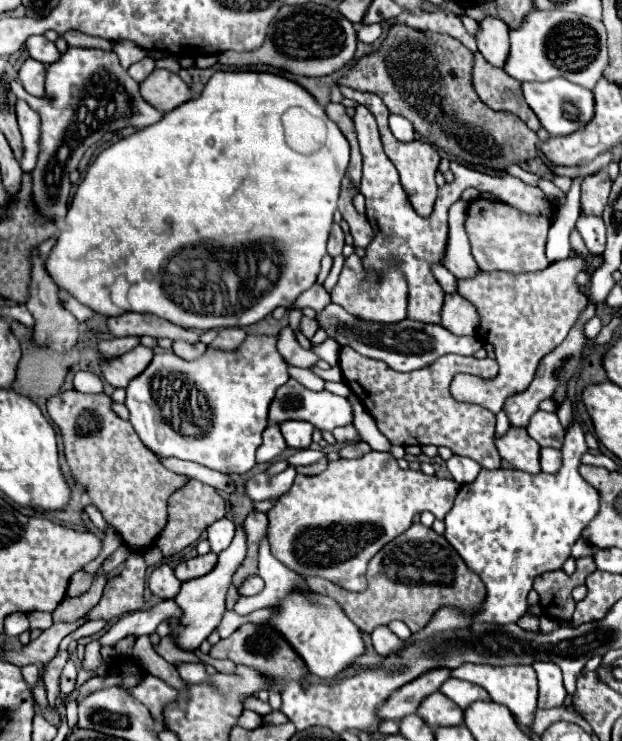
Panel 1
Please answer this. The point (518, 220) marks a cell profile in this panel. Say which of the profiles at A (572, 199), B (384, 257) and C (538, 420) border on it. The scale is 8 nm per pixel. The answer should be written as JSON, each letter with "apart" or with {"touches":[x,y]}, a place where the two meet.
{"A":{"touches":[546,243]},"B":{"touches":[524,211]},"C":"apart"}

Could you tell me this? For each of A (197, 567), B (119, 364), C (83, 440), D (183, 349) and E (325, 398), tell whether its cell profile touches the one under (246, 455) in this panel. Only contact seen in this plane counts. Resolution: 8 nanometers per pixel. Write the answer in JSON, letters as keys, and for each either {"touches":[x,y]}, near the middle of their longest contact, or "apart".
{"A":"apart","B":{"touches":[142,371]},"C":{"touches":[140,440]},"D":{"touches":[186,359]},"E":{"touches":[273,397]}}

